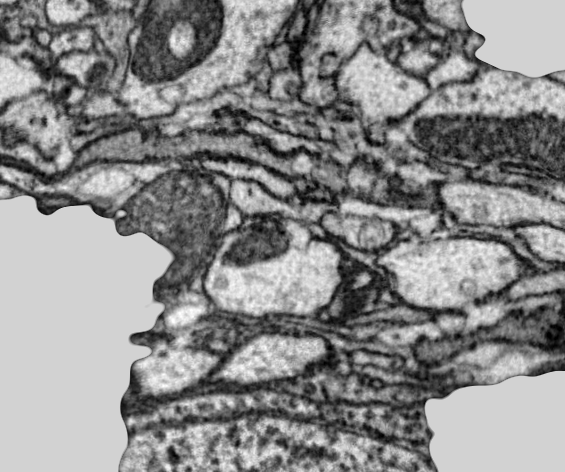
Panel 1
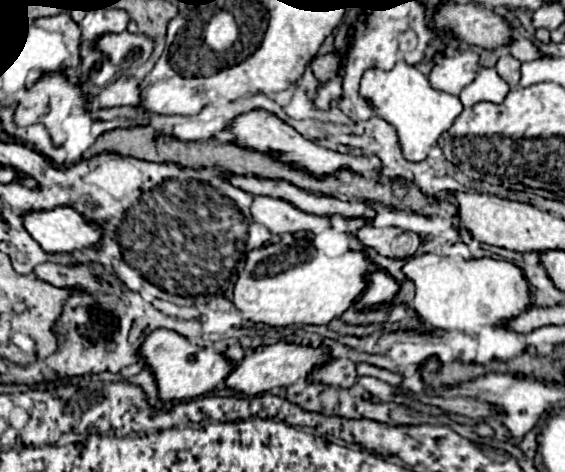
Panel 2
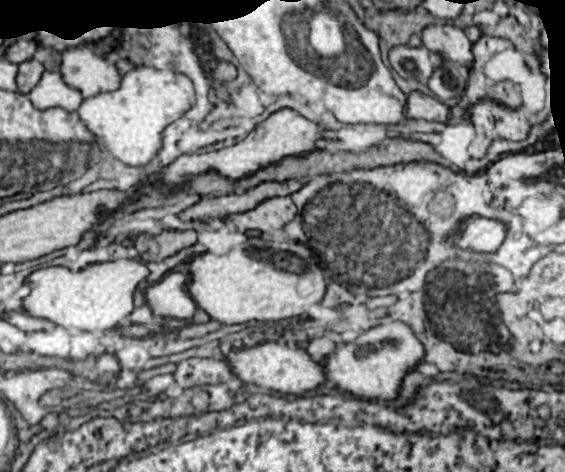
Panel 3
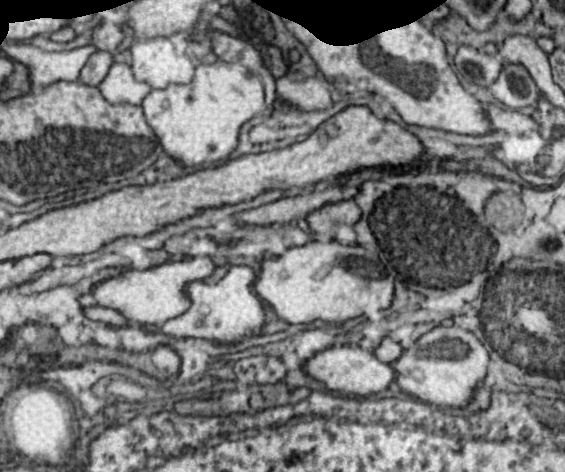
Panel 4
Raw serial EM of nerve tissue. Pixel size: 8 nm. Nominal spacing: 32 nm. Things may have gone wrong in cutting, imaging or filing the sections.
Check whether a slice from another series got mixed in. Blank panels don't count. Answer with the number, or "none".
none

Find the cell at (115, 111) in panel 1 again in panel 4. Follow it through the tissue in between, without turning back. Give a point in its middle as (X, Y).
(512, 123)

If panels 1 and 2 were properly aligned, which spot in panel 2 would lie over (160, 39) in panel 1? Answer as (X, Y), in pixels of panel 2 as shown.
(199, 31)

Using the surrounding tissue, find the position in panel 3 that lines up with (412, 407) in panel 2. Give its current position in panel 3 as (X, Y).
(121, 402)

